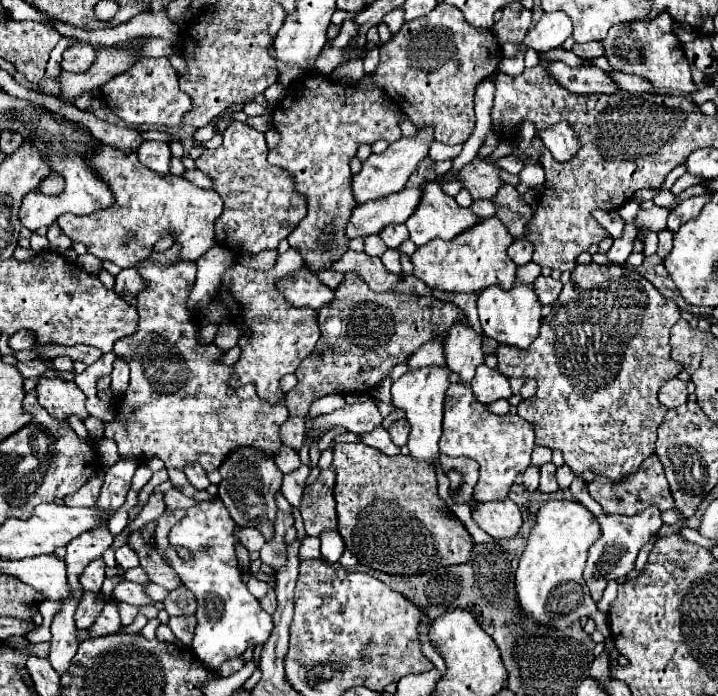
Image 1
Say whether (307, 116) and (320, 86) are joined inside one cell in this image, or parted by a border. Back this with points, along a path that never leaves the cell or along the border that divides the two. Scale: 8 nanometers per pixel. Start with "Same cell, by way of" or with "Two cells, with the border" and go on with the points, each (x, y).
Same cell, by way of (309, 98)

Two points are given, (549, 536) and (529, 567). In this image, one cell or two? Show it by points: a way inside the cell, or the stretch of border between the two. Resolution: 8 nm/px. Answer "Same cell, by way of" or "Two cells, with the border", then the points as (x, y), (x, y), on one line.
Same cell, by way of (539, 569)

